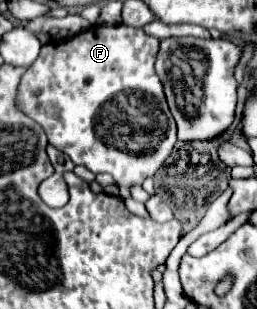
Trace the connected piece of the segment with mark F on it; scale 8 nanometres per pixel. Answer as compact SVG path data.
M125 24L91 26L67 40L43 44L39 58L21 76L17 108L33 118L45 130L49 144L65 152L73 164L81 164L93 174L111 174L121 186L121 198L127 198L129 184L141 184L145 178L151 178L177 142L177 126L167 108L163 84L155 74L157 52L157 38Z

